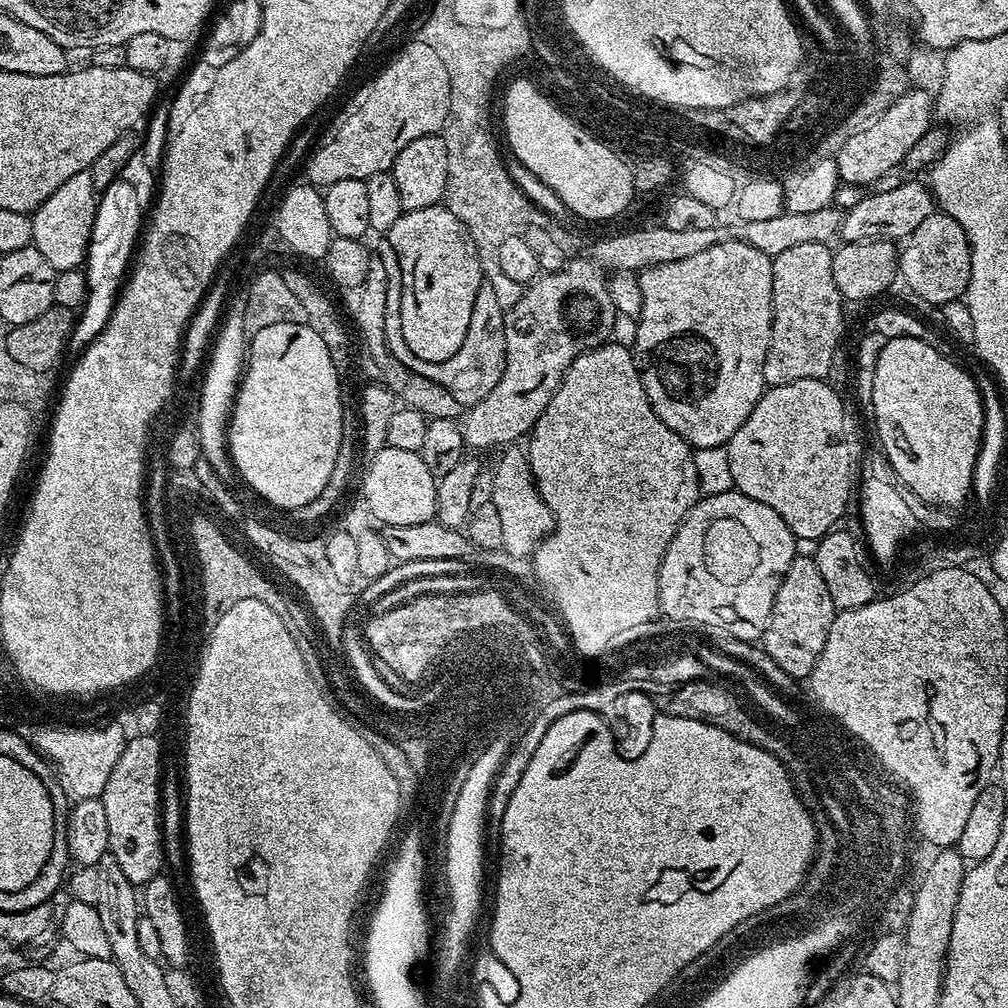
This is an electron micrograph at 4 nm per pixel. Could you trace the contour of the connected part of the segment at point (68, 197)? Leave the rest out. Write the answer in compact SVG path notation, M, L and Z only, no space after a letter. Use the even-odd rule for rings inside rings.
M91 171L74 174L74 178L66 178L42 206L31 213L32 217L32 243L54 266L56 272L65 272L80 268L88 258L88 243L92 237L92 227L96 217L98 203L98 181Z

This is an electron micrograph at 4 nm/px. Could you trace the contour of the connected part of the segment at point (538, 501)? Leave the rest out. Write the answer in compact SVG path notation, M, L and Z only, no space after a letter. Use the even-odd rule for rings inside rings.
M508 446L500 453L496 465L490 468L493 482L492 503L498 510L502 522L503 551L512 556L531 557L540 543L552 532L552 511L536 489L534 474L530 470L527 451L520 452L516 446Z

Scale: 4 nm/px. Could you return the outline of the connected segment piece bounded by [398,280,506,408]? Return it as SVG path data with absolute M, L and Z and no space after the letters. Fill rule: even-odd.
M485 280L480 284L478 295L474 300L470 316L471 328L466 332L466 338L463 339L462 346L458 348L457 353L446 358L444 362L426 362L410 350L406 345L406 340L400 340L398 361L406 368L446 388L462 408L472 407L482 398L486 398L491 390L494 390L505 368L505 311L495 297L492 284Z

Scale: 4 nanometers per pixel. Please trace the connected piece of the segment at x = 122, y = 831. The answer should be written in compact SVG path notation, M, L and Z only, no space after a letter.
M133 735L127 746L122 750L122 758L118 758L118 766L114 766L110 774L110 782L106 782L106 790L98 797L102 806L106 806L106 819L110 829L110 854L118 862L122 874L130 878L130 882L143 886L151 882L155 876L161 875L165 867L164 838L162 835L162 801L160 785L164 779L164 748L156 736Z

